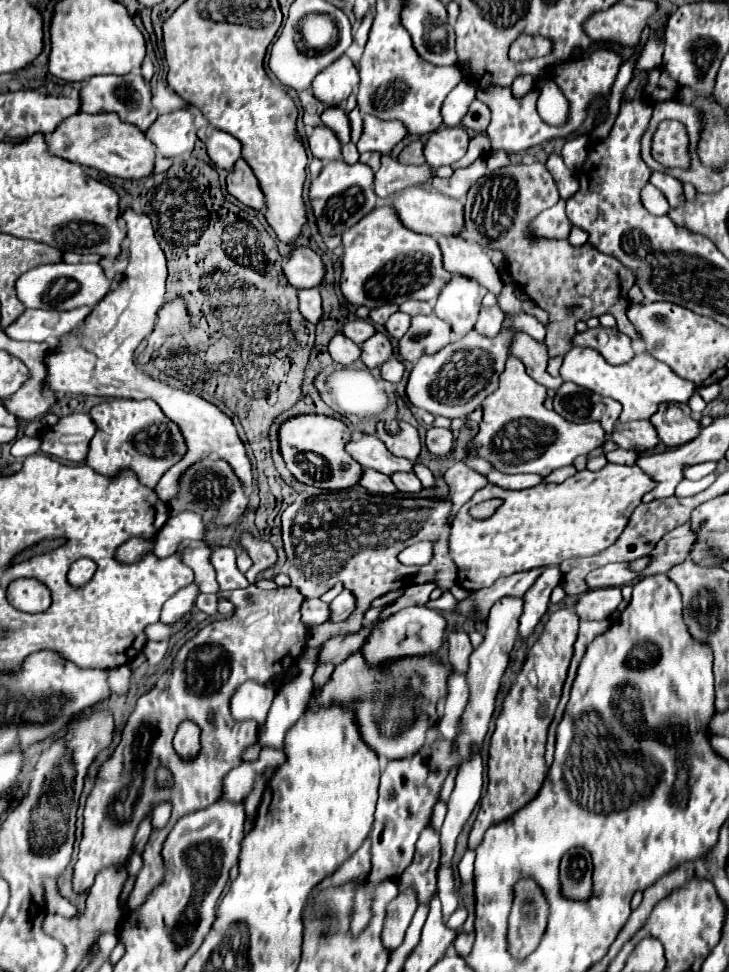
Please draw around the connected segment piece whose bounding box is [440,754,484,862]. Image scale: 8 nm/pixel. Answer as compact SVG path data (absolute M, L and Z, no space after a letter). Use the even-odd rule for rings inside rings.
M476 754L472 762L464 762L456 776L454 792L448 800L448 814L444 826L440 830L440 844L442 844L442 862L454 856L454 844L462 826L474 812L480 794L482 794L482 756Z

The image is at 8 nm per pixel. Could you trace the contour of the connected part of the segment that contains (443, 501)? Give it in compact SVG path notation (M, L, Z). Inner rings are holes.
M358 486L310 496L290 504L282 514L282 538L292 586L296 586L304 598L316 598L342 582L356 598L356 608L344 622L324 624L318 626L318 630L308 632L308 646L318 648L336 634L352 634L352 630L360 630L360 626L364 626L364 614L370 610L372 602L392 590L402 590L404 586L428 580L450 590L458 576L456 562L452 562L448 550L450 510L452 500L448 496L398 498L368 494ZM420 540L432 540L432 560L426 566L402 566L396 560L398 552Z

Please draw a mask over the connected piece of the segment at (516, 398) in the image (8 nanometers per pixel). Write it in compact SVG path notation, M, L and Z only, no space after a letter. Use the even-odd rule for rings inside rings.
M510 356L506 362L506 370L500 374L500 388L486 398L482 404L484 418L480 422L478 434L468 442L466 452L476 452L478 458L484 458L492 464L494 470L504 472L504 474L540 474L548 476L550 472L570 466L578 456L592 452L594 448L600 446L604 440L604 430L600 428L598 422L586 422L586 424L574 424L558 416L554 410L544 408L544 398L546 398L546 388L536 384L528 374L524 364Z

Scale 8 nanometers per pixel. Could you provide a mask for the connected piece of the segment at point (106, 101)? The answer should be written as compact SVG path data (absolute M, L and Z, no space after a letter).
M134 70L126 76L94 76L88 80L88 86L80 92L82 110L88 114L104 114L114 112L122 122L130 122L134 126L140 126L140 130L148 130L148 126L156 120L158 112L152 106L152 94L148 84L144 82L140 70Z

